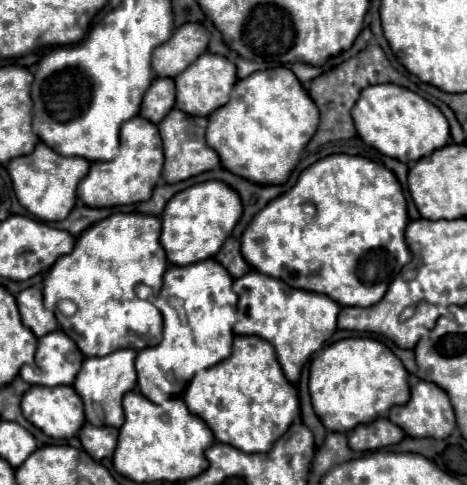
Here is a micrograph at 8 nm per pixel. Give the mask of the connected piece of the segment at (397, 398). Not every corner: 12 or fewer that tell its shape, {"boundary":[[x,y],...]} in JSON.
{"boundary":[[345,338],[313,358],[309,394],[349,432],[409,400],[383,342]]}

